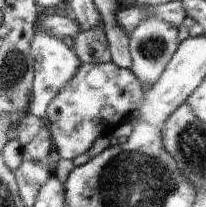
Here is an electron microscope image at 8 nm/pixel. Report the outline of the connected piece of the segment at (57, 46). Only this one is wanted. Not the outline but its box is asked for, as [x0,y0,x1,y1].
[30,28,80,120]

